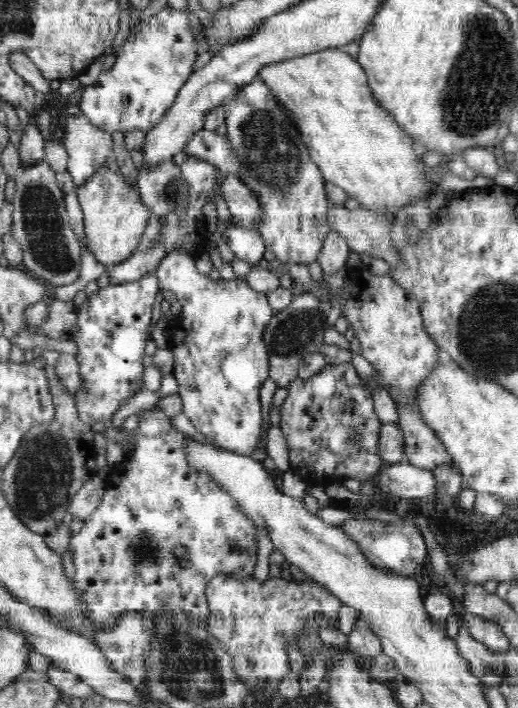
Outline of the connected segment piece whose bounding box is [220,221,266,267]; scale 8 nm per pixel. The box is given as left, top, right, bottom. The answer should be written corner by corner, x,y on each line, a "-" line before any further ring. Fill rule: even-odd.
233,221
228,228
220,234
226,241
228,249
234,253
241,262
248,262
256,267
259,260
264,257
266,245
260,234
255,230
239,228

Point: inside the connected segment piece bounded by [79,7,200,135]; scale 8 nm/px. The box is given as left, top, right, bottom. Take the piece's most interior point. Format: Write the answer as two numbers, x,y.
134,94

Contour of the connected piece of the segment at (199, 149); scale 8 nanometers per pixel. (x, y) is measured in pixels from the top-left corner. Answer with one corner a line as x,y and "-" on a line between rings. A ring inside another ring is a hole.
206,129
199,130
187,142
188,156
201,158
221,170
222,174
239,176
239,162
234,156
226,135

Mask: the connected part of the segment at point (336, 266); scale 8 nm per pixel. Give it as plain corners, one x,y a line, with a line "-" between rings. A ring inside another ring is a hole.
332,231
326,236
317,262
322,266
328,280
332,274
347,270
350,252
350,246
344,236

